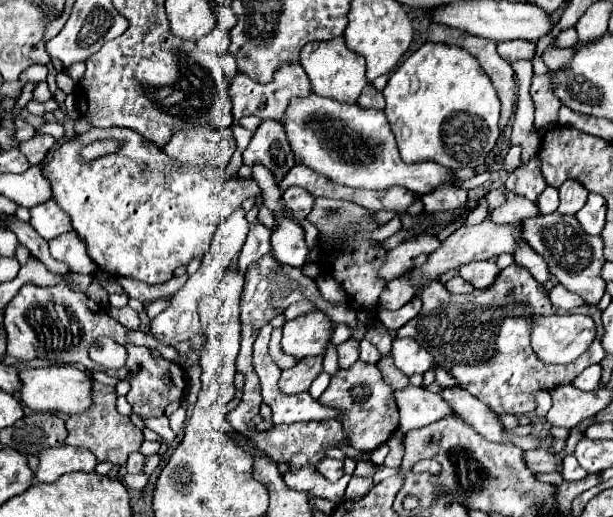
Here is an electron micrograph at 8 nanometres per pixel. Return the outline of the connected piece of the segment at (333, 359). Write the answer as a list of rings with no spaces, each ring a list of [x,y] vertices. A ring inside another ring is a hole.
[[[329,344],[327,352],[325,352],[323,370],[325,370],[325,372],[329,372],[329,376],[333,376],[333,374],[339,370],[339,366],[337,366],[337,350],[335,350],[335,346],[333,346],[333,344]]]

